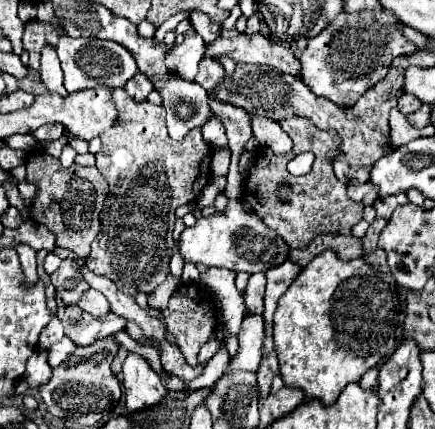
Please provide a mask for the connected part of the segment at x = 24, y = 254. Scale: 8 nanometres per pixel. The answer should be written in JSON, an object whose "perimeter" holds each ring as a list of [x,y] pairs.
{"perimeter":[[[18,246],[16,248],[20,262],[22,262],[22,272],[26,278],[26,286],[34,286],[40,278],[36,274],[36,250],[30,246]]]}

